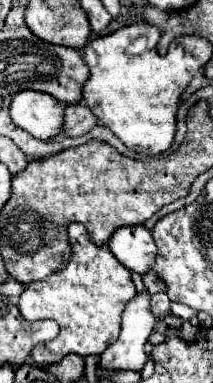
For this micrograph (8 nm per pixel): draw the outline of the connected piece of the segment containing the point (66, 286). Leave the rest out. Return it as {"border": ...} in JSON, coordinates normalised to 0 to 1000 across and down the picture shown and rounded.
{"border":[[[338,582],[319,593],[319,614],[338,634],[338,676],[310,702],[263,708],[207,734],[141,739],[94,770],[85,791],[113,833],[254,833],[282,849],[282,875],[254,890],[216,890],[160,906],[150,937],[188,953],[272,948],[300,927],[329,922],[385,932],[469,927],[516,896],[554,885],[573,812],[592,791],[638,775],[638,749],[620,739],[610,708],[592,708],[592,697],[573,697],[573,687],[516,666],[498,640],[441,640],[385,582]]]}

